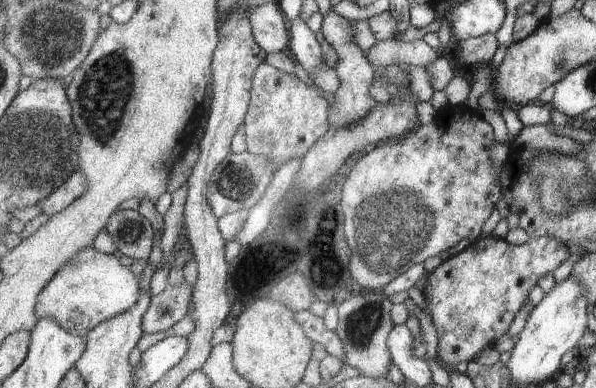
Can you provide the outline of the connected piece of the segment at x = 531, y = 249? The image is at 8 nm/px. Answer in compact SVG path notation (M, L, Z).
M482 235L475 243L461 250L458 254L443 260L426 279L423 296L428 303L428 312L438 333L437 355L446 364L446 368L453 368L463 361L475 360L487 347L493 346L497 339L501 339L521 308L528 302L529 291L538 285L539 279L553 273L559 265L563 265L571 257L571 249L565 243L549 236L535 237L525 245L513 245L505 238Z

